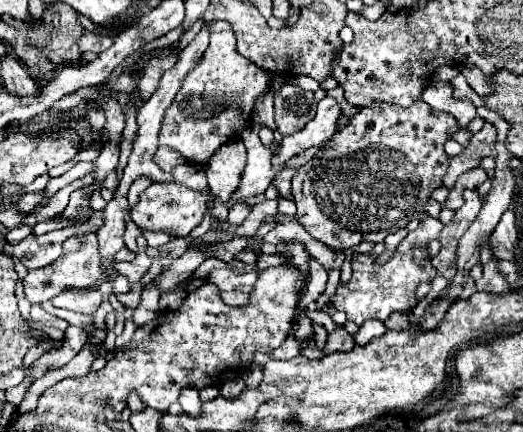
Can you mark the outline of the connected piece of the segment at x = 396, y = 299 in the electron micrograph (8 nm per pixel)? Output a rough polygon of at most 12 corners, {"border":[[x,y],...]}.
{"border":[[426,247],[382,267],[350,259],[352,279],[330,297],[362,325],[414,307],[416,289],[436,277]]}

